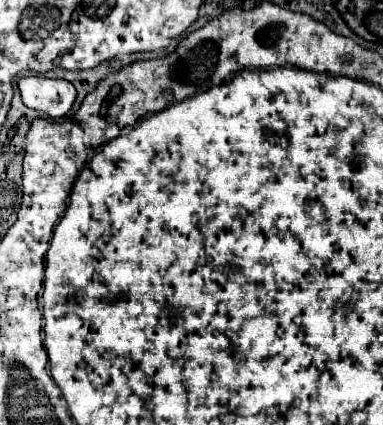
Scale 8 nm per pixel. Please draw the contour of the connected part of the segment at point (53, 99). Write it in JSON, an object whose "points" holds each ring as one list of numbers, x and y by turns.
{"points":[[27,76,17,82,21,100,27,108,39,110,51,118,63,118,73,108,77,90,67,80,45,78,45,76]]}

